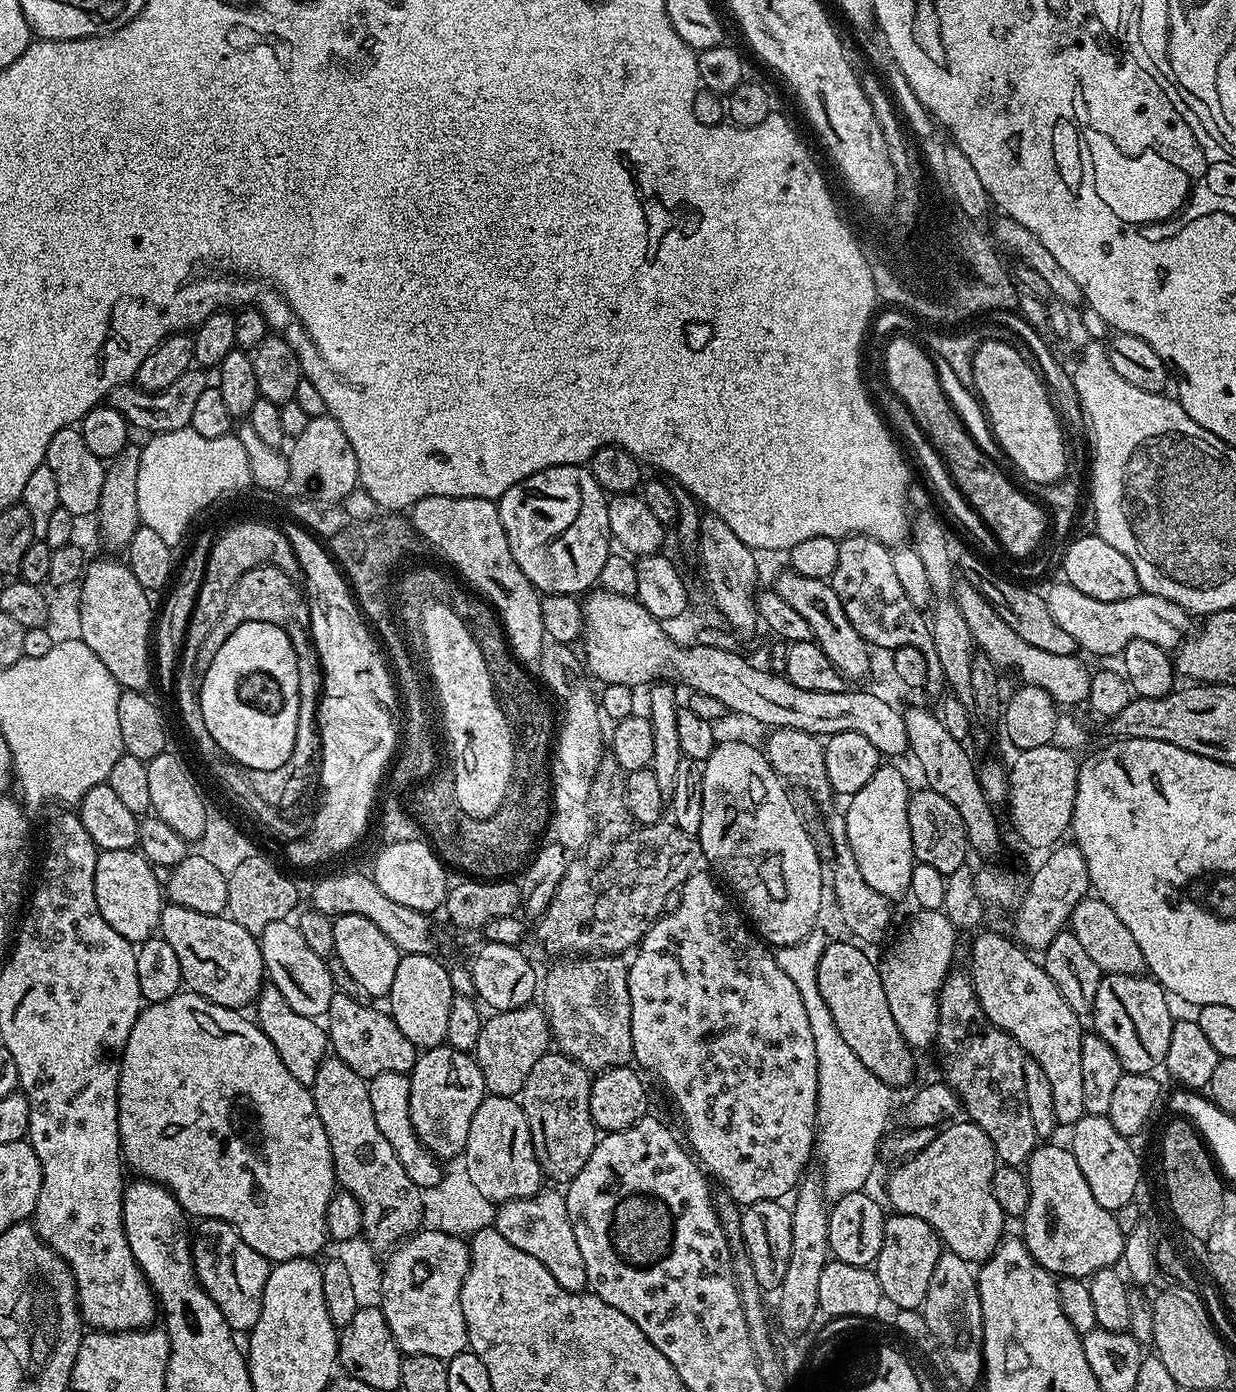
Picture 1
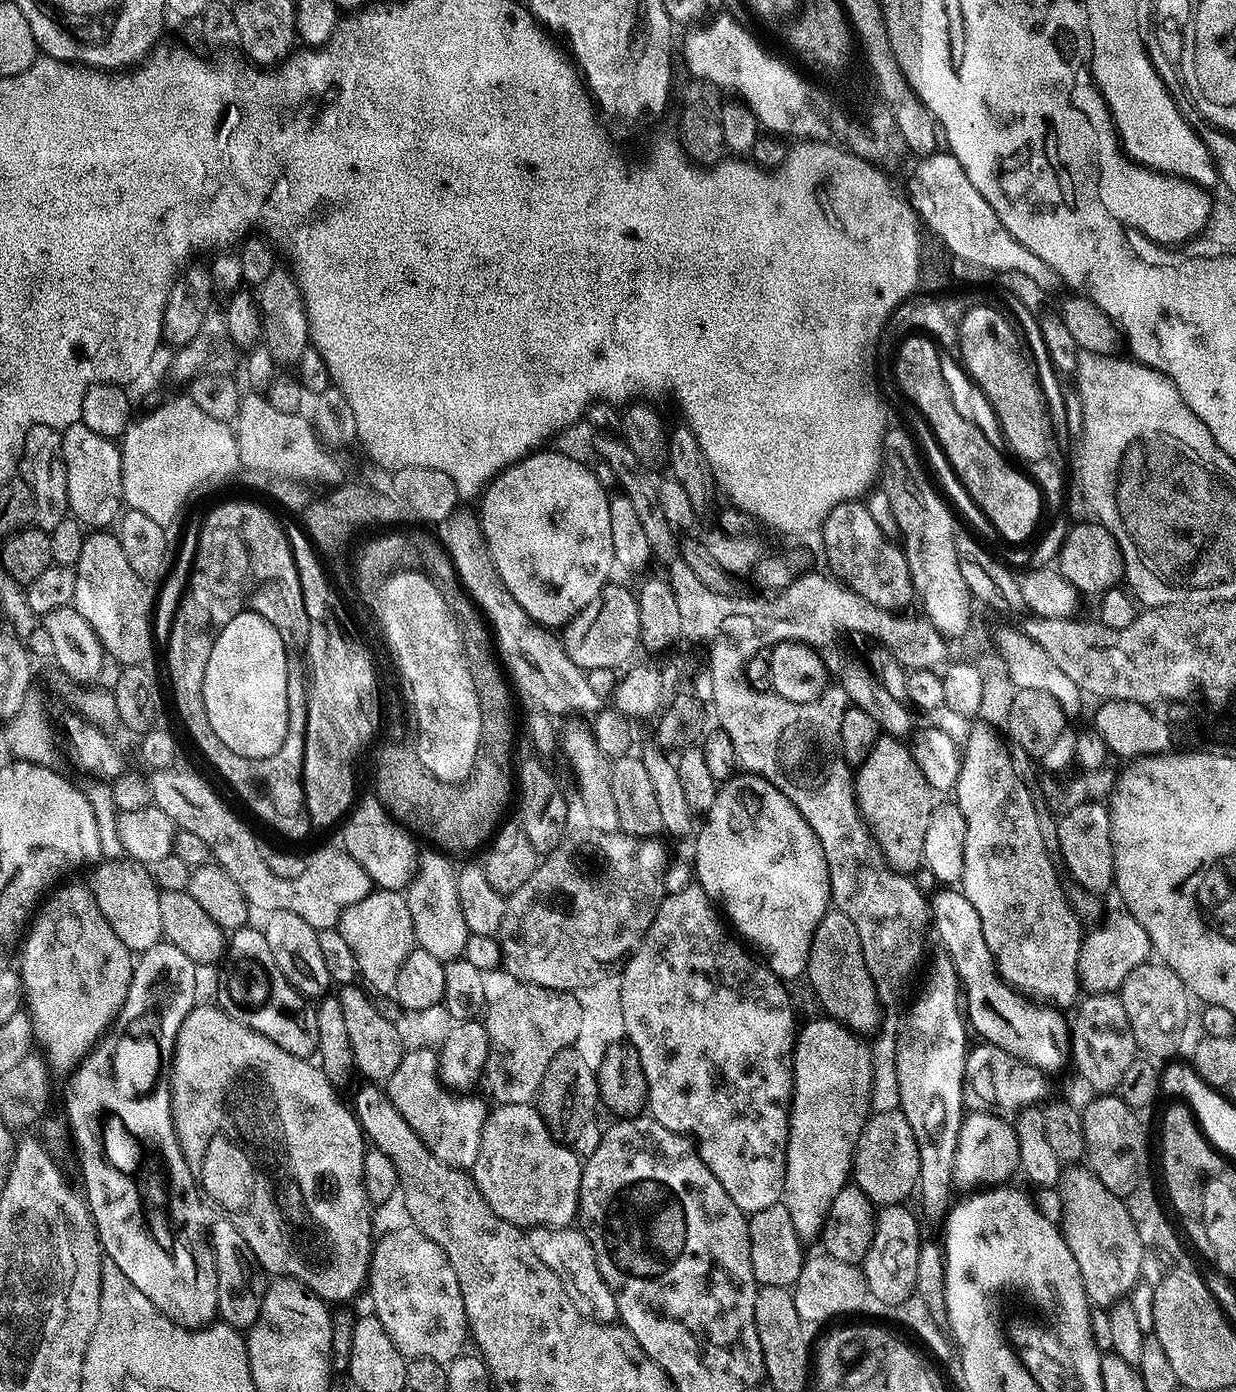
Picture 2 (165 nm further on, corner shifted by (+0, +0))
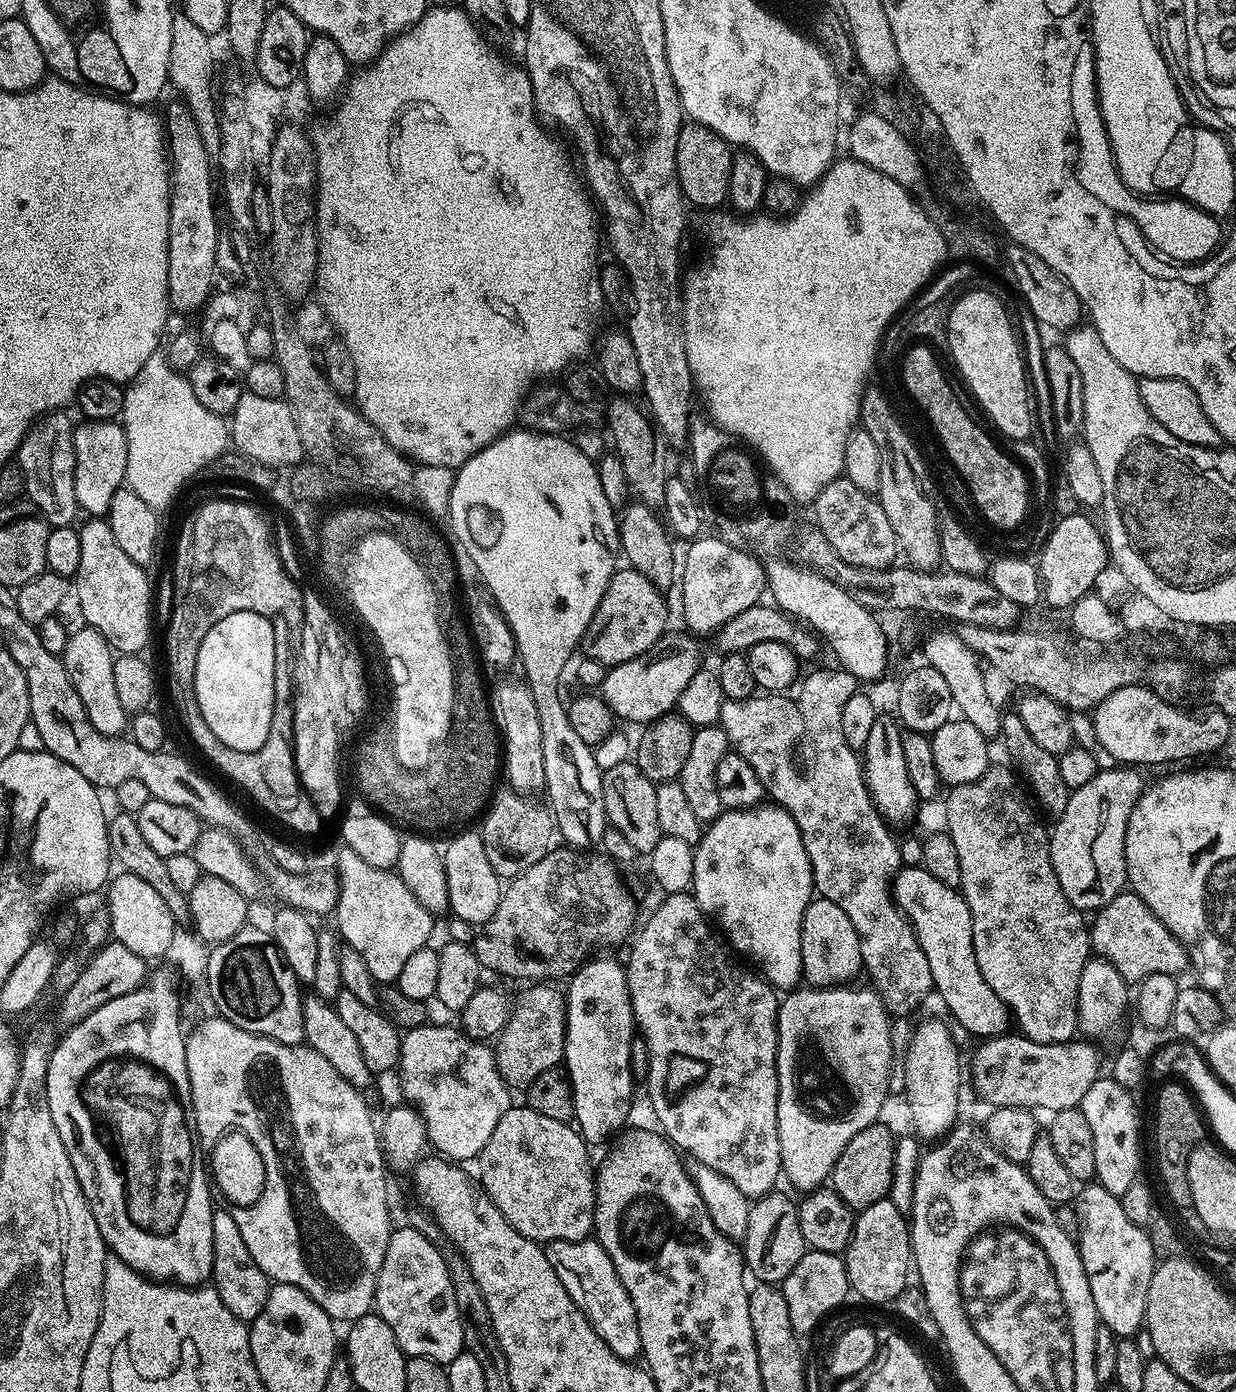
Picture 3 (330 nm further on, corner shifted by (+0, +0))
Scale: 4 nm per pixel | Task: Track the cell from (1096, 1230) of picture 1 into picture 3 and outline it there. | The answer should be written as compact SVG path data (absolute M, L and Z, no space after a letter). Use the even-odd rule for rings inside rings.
M1095 1182L1079 1189L1074 1201L1074 1209L1080 1220L1080 1239L1078 1241L1080 1257L1084 1273L1090 1282L1090 1294L1094 1298L1099 1323L1110 1329L1117 1338L1135 1337L1144 1324L1150 1278L1158 1263L1149 1233L1141 1225L1130 1222L1130 1218L1126 1218L1126 1210L1122 1210L1120 1197L1110 1194L1110 1190L1106 1190Z

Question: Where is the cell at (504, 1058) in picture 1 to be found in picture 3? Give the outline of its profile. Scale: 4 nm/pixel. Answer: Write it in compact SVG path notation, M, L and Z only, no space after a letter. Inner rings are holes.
M548 986L529 987L532 989L515 1003L512 1016L494 1044L496 1065L512 1090L527 1089L538 1074L546 1074L546 1070L557 1067L564 1058L565 997L544 987Z

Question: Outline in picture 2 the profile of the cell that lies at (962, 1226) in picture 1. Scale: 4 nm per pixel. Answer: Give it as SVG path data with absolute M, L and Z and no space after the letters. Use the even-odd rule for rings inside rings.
M992 1110L985 1111L969 1111L964 1119L960 1122L960 1133L956 1142L956 1157L954 1158L952 1166L952 1180L955 1183L960 1183L964 1188L974 1188L976 1190L980 1187L979 1184L986 1184L982 1186L1000 1186L1008 1180L1012 1175L1017 1175L1020 1167L1020 1155L1018 1154L1018 1140L1016 1138L1015 1127L1011 1123L1008 1124L1004 1120L1003 1115L997 1114Z

